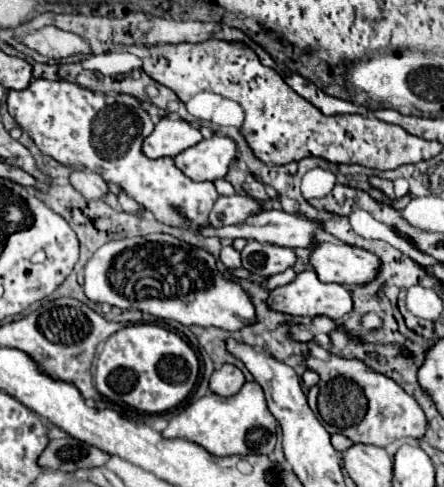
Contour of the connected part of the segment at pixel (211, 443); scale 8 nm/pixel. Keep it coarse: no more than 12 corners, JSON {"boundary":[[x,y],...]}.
{"boundary":[[263,390],[211,394],[161,434],[213,456],[271,454],[277,420]]}

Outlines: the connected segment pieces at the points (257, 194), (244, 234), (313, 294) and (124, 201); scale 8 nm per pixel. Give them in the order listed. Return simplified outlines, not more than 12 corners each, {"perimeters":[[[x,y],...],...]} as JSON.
{"perimeters":[[[257,178],[245,182],[243,190],[255,200],[267,200],[265,186]],[[281,210],[215,228],[209,238],[245,238],[287,248],[311,246],[319,224]],[[301,272],[269,292],[273,312],[341,320],[353,310],[343,284]],[[127,192],[117,194],[119,206],[125,212],[137,214],[139,206]]]}

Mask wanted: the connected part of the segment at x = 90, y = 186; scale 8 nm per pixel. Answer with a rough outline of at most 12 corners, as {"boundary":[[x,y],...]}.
{"boundary":[[91,170],[71,172],[69,182],[89,200],[107,192],[105,180]]}

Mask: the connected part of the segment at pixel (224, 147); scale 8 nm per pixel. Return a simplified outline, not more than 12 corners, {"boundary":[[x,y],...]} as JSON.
{"boundary":[[211,136],[177,154],[175,166],[191,180],[223,178],[237,146]]}

